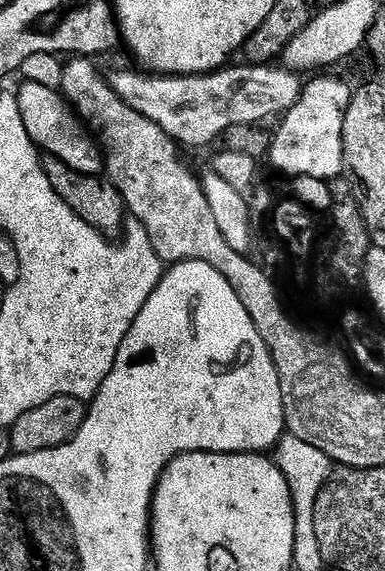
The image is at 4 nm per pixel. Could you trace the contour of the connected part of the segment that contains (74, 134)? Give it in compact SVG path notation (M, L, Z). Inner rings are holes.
M23 81L16 90L17 106L35 147L47 155L60 158L66 166L85 176L101 175L105 171L105 160L100 146L89 132L86 124L75 114L66 98L55 88Z

